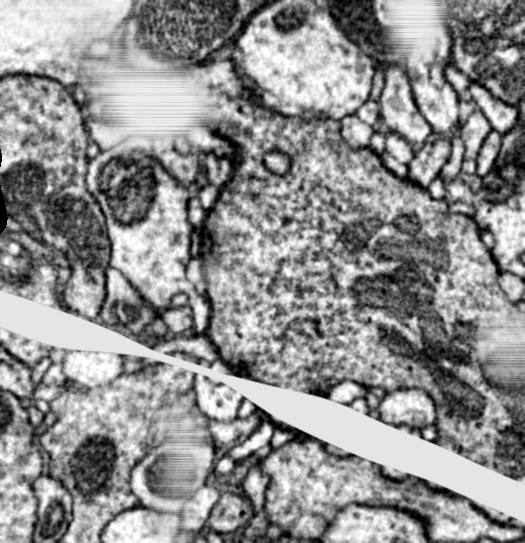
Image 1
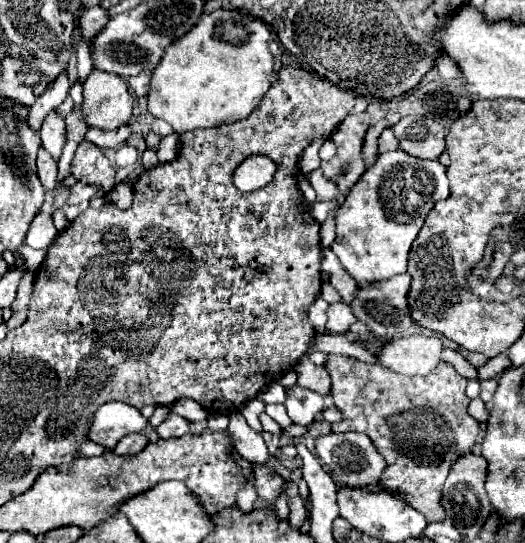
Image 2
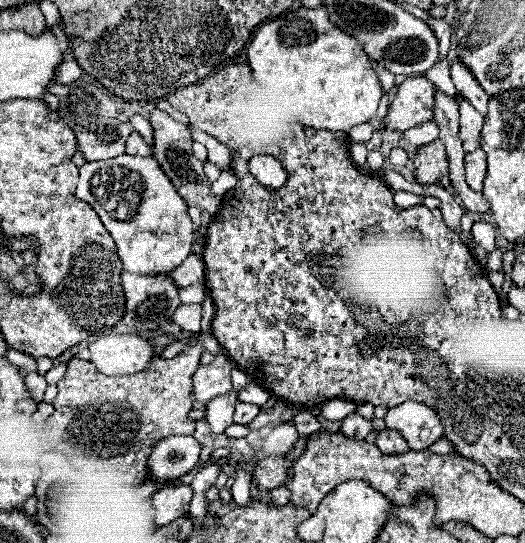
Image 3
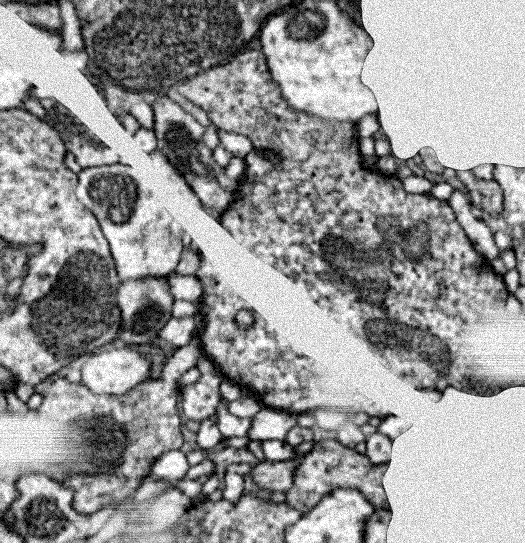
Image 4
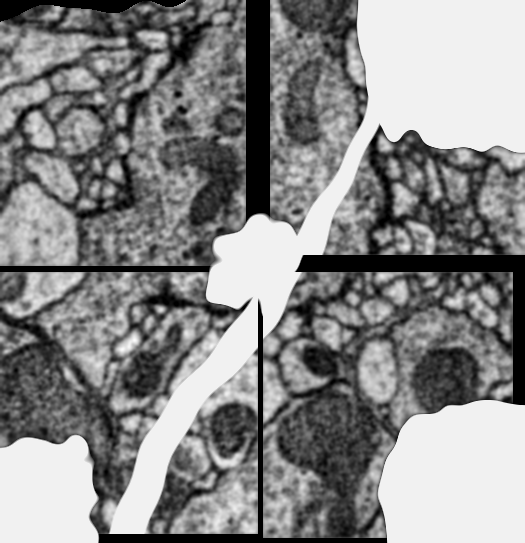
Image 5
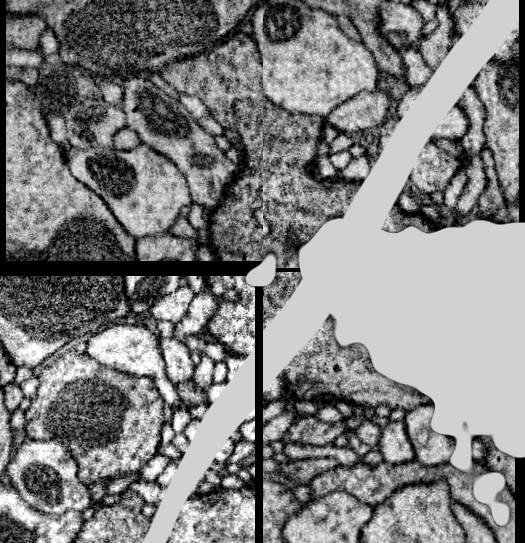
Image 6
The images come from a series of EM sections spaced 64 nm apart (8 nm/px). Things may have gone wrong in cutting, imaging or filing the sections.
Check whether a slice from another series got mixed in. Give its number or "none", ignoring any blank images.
none

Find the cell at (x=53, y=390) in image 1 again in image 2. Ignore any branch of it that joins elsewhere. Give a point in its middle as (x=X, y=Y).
(x=495, y=366)

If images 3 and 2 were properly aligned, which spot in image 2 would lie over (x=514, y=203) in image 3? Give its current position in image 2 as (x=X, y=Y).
(x=10, y=203)

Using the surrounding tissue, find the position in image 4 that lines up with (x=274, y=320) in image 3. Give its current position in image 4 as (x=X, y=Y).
(x=260, y=337)

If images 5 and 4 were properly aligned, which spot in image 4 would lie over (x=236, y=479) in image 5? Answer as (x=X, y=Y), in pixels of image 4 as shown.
(x=64, y=188)

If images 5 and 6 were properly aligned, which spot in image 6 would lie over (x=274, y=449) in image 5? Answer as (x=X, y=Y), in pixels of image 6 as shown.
(x=81, y=218)

